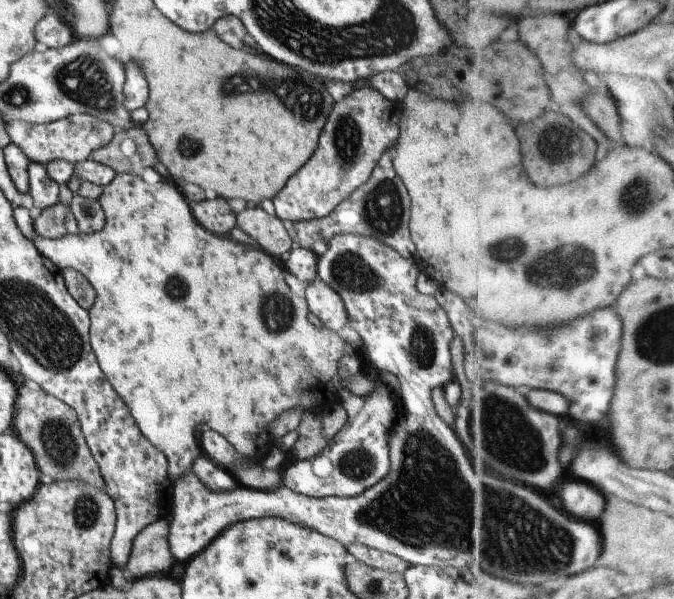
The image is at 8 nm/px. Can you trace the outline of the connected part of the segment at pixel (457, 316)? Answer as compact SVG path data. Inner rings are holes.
M439 288L434 298L447 314L456 336L464 340L464 332L468 330L468 362L476 366L476 376L482 376L484 366L484 378L517 389L528 386L556 390L572 400L572 418L582 424L596 424L610 410L616 388L616 364L622 348L622 328L625 328L616 307L598 310L564 328L532 332L495 323L487 319L484 312L477 315L450 290ZM464 314L468 314L468 324L464 322Z

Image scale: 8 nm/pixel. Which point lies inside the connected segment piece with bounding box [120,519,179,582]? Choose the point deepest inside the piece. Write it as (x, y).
(151, 554)

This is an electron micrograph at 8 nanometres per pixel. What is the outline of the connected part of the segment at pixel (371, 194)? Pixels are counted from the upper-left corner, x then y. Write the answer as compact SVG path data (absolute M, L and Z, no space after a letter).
M394 147L386 149L374 167L370 178L354 190L346 200L338 204L329 215L294 223L298 244L302 248L312 250L314 242L328 244L336 235L352 233L379 240L382 244L393 248L405 259L414 260L414 243L408 230L410 198L408 198L405 184L395 171L392 162L393 155Z

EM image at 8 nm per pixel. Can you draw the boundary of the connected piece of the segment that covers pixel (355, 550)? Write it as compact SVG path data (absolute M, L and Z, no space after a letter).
M360 543L348 545L347 551L351 559L383 571L403 573L410 566L409 561L402 560L399 556L379 551Z

